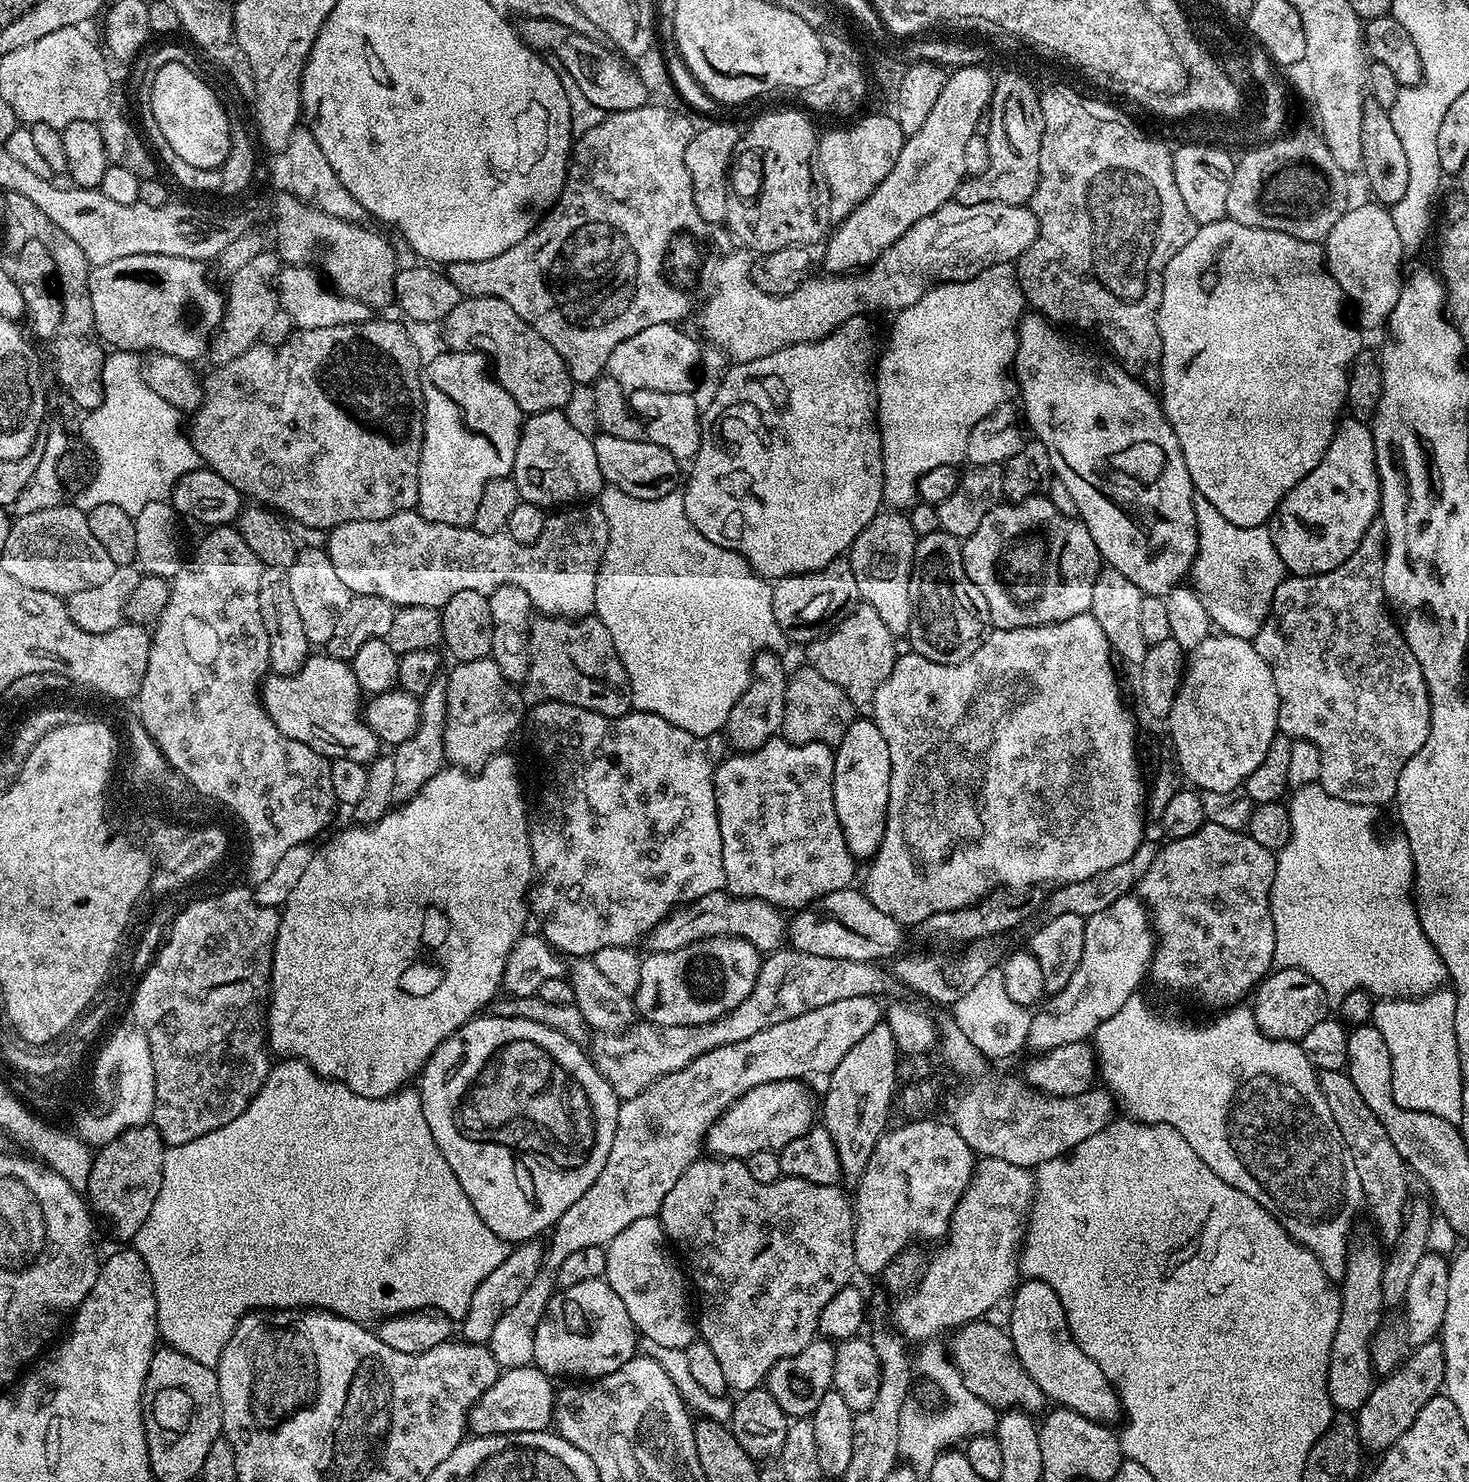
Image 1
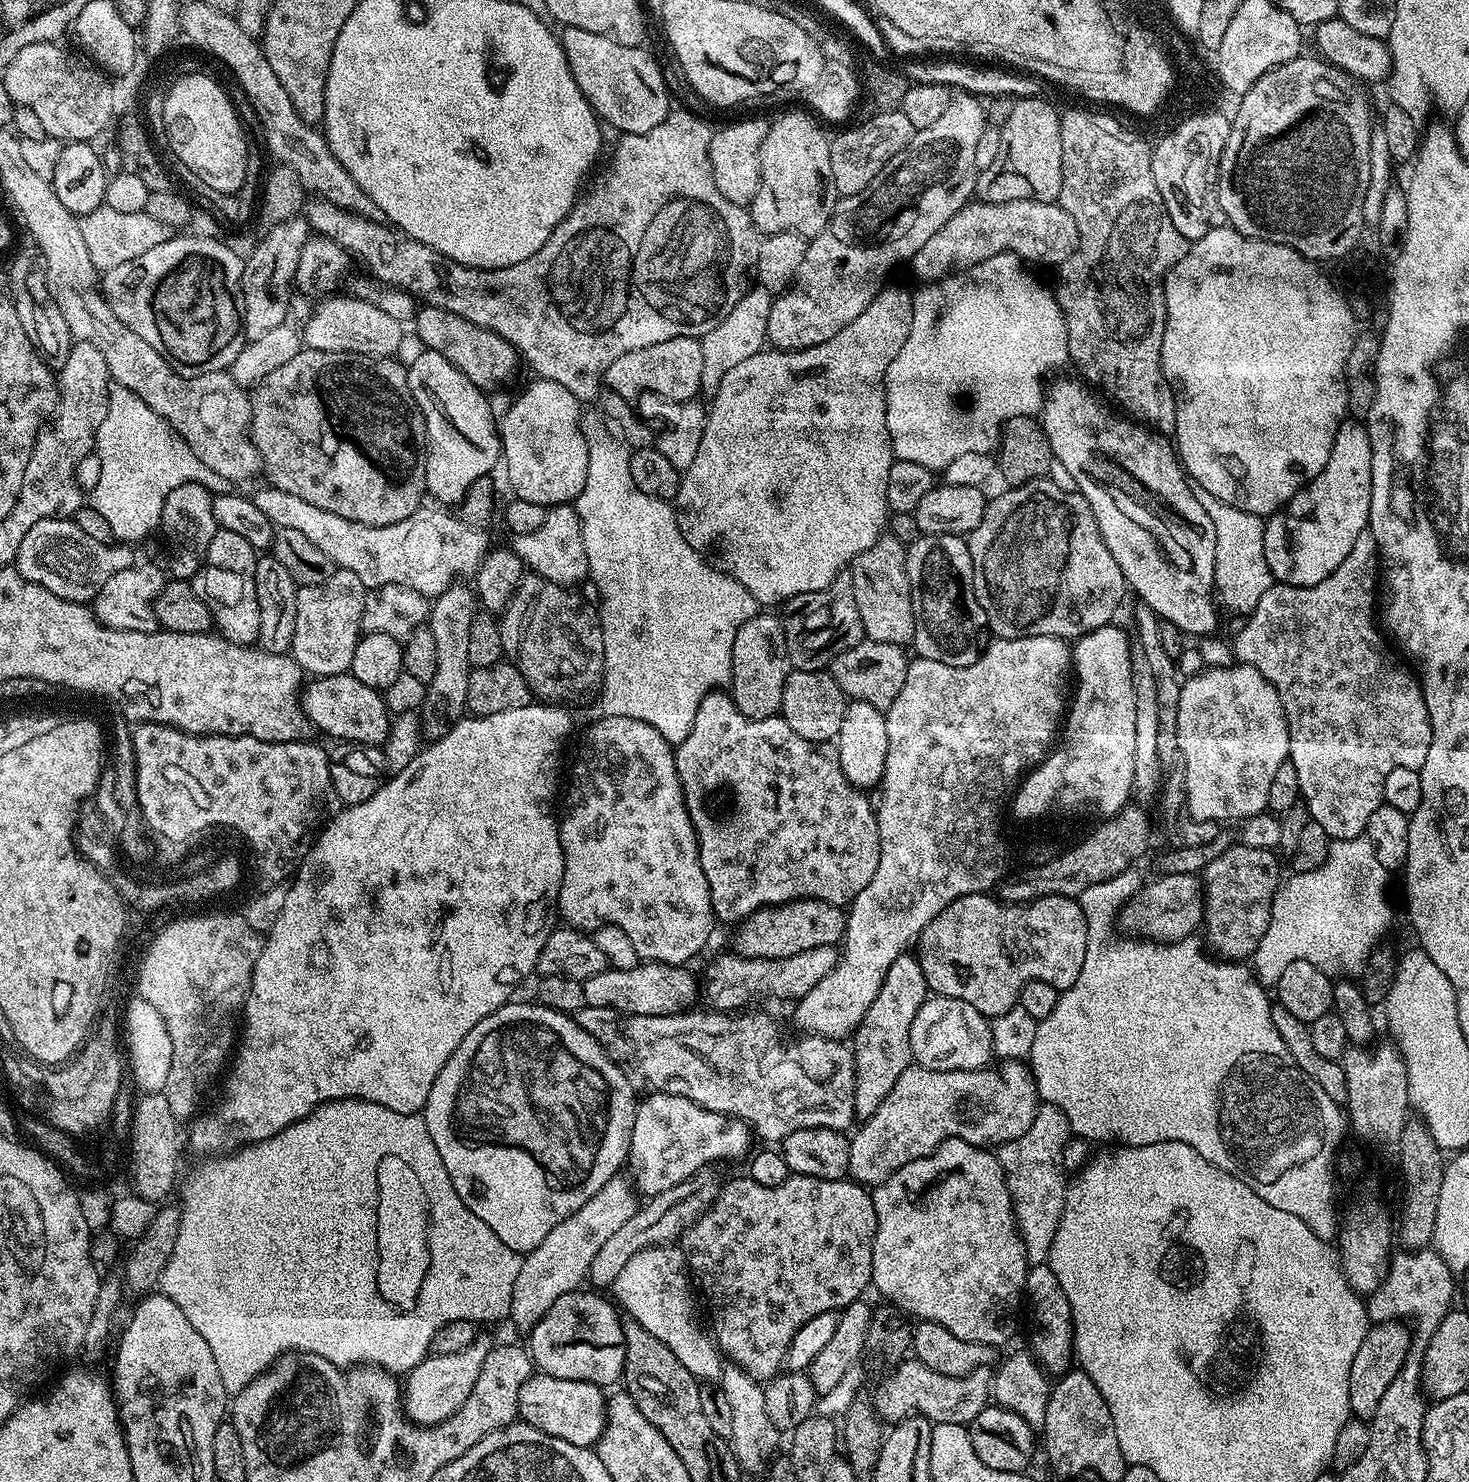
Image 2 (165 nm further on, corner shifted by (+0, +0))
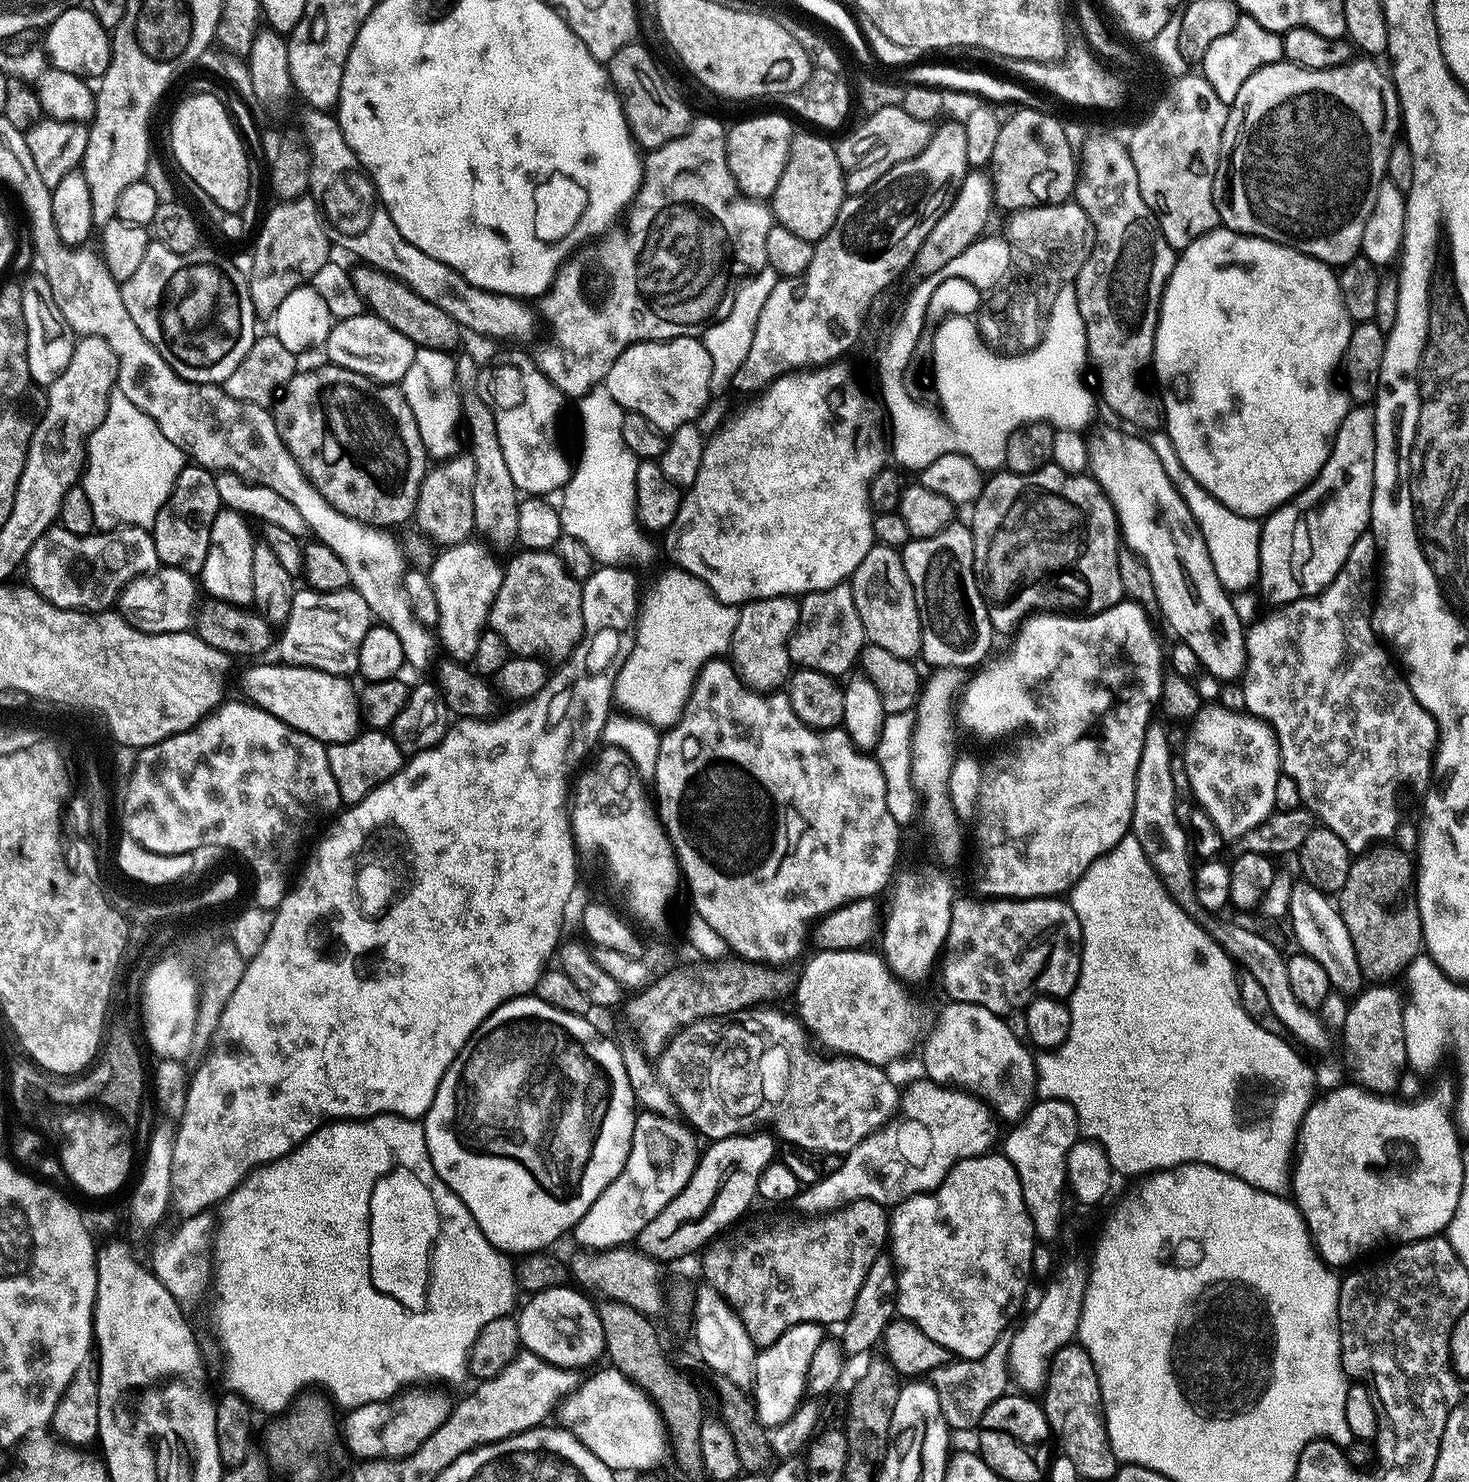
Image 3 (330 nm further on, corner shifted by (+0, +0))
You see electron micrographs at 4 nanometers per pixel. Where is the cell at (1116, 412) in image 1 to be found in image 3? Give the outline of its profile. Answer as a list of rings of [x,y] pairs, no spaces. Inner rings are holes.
[[[1104,428],[1093,436],[1089,435],[1087,445],[1090,475],[1093,480],[1099,482],[1100,489],[1112,503],[1123,543],[1138,553],[1142,562],[1146,562],[1150,578],[1154,578],[1154,594],[1160,607],[1159,615],[1164,616],[1165,622],[1172,627],[1173,634],[1177,636],[1175,639],[1190,646],[1205,673],[1208,671],[1216,680],[1239,681],[1244,674],[1244,665],[1248,663],[1244,645],[1246,624],[1240,621],[1228,589],[1222,586],[1218,574],[1214,574],[1214,564],[1210,562],[1204,539],[1184,500],[1162,470],[1160,459],[1145,439],[1123,436],[1116,428]]]

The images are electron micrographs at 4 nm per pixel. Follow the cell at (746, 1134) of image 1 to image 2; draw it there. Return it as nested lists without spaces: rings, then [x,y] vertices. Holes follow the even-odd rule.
[[[653,1091],[651,1095],[649,1100],[641,1099],[637,1103],[630,1149],[630,1164],[636,1167],[634,1184],[643,1195],[645,1192],[645,1197],[657,1196],[662,1194],[662,1190],[670,1190],[670,1186],[686,1182],[702,1169],[715,1165],[715,1160],[743,1161],[749,1155],[748,1147],[751,1146],[752,1140],[754,1141],[754,1136],[747,1124],[733,1120],[731,1116],[718,1114],[714,1110],[700,1108],[681,1096],[658,1091]]]

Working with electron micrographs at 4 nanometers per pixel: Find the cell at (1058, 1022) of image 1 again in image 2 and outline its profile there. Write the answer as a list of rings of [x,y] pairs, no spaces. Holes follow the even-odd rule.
[[[1167,873],[1160,874],[1153,884],[1145,883],[1140,891],[1124,903],[1120,909],[1118,924],[1125,933],[1139,934],[1145,940],[1173,944],[1188,936],[1196,936],[1204,922],[1204,885],[1199,875]]]

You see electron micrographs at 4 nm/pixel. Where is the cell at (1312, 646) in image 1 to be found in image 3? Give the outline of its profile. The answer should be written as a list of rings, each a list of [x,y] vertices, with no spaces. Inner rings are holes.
[[[1371,534],[1359,536],[1350,546],[1350,554],[1346,554],[1346,562],[1342,562],[1342,570],[1316,596],[1307,596],[1295,600],[1292,604],[1277,607],[1269,617],[1266,616],[1256,625],[1247,629],[1244,637],[1248,663],[1244,665],[1242,689],[1245,692],[1245,706],[1251,715],[1263,720],[1272,728],[1276,736],[1277,746],[1280,748],[1280,767],[1283,775],[1294,778],[1298,782],[1298,794],[1303,807],[1313,813],[1315,819],[1325,828],[1329,828],[1347,846],[1353,854],[1364,854],[1379,840],[1388,840],[1396,832],[1400,824],[1400,791],[1403,788],[1427,789],[1432,780],[1432,766],[1436,758],[1438,733],[1436,723],[1430,713],[1414,698],[1407,679],[1402,675],[1401,669],[1394,663],[1389,649],[1385,647],[1376,631],[1372,628],[1372,610],[1374,607],[1374,588],[1372,583],[1378,580],[1378,540]]]

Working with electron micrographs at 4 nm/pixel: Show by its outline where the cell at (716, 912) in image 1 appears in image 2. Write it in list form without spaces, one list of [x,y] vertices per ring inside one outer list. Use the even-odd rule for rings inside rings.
[[[791,900],[789,904],[774,904],[771,908],[760,908],[747,920],[740,921],[735,929],[736,937],[732,944],[735,955],[746,958],[766,958],[781,960],[794,958],[794,954],[802,954],[806,950],[814,950],[817,946],[839,945],[844,938],[846,912],[839,904],[831,904],[825,900]]]

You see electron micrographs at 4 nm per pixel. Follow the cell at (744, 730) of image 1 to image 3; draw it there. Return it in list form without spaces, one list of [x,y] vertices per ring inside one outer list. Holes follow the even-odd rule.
[[[791,596],[749,600],[739,609],[730,652],[736,655],[734,664],[745,685],[756,690],[776,690],[785,683],[790,668],[788,640],[799,617],[800,605]]]

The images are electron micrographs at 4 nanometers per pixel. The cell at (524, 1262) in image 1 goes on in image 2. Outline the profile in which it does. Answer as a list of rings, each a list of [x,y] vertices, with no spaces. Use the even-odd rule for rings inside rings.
[[[478,1334],[465,1350],[456,1354],[429,1355],[418,1366],[411,1369],[404,1380],[402,1390],[402,1407],[411,1422],[428,1427],[440,1424],[446,1418],[454,1415],[465,1404],[486,1357],[492,1352],[494,1340],[484,1334]]]

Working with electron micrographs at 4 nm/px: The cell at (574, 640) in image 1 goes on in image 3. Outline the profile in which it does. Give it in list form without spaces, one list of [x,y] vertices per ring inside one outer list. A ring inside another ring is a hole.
[[[520,550],[512,561],[504,564],[502,586],[494,598],[492,609],[488,611],[488,628],[497,632],[502,642],[506,642],[512,656],[537,656],[547,658],[549,661],[563,662],[586,635],[586,622],[582,618],[584,589],[581,581],[579,579],[576,581],[568,573],[567,566],[555,556],[556,554],[552,550],[546,552]]]

